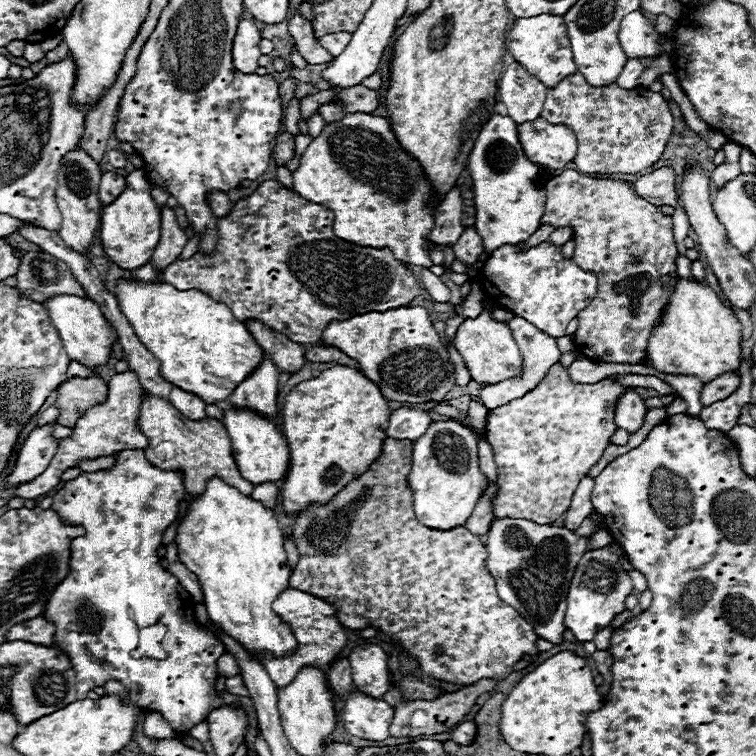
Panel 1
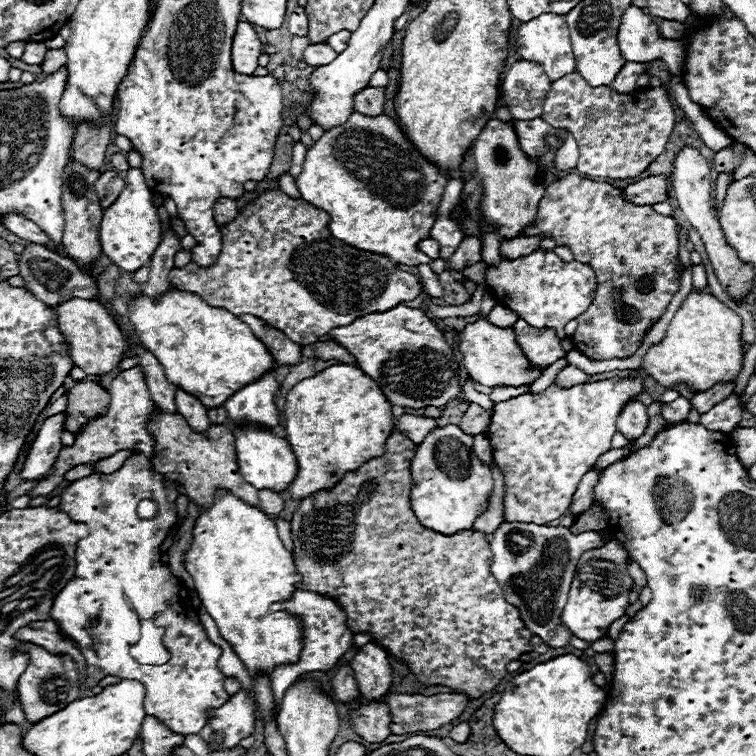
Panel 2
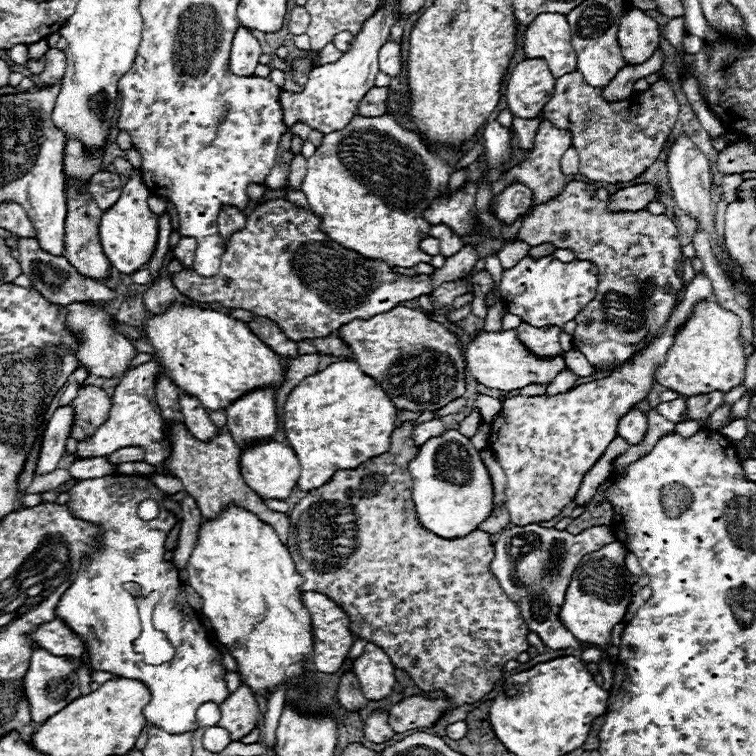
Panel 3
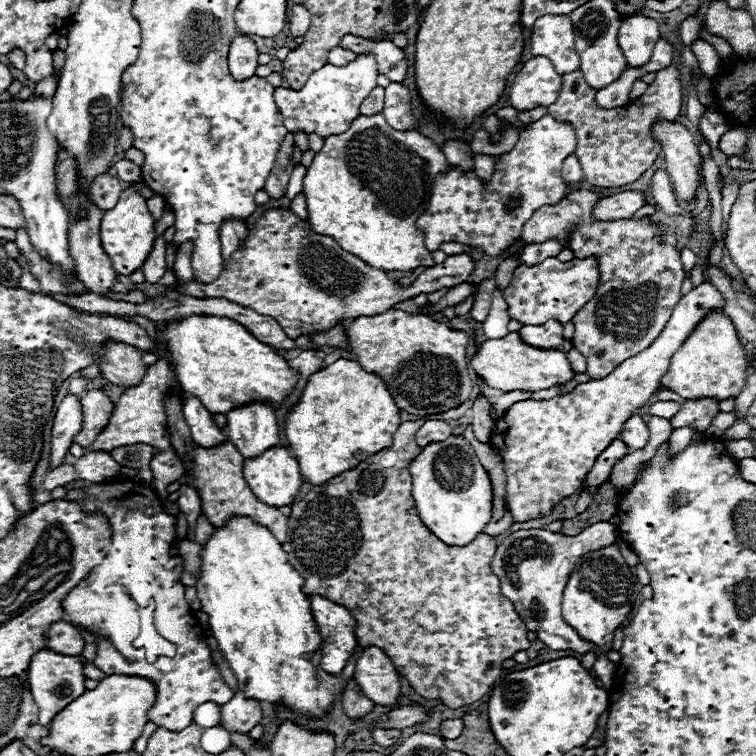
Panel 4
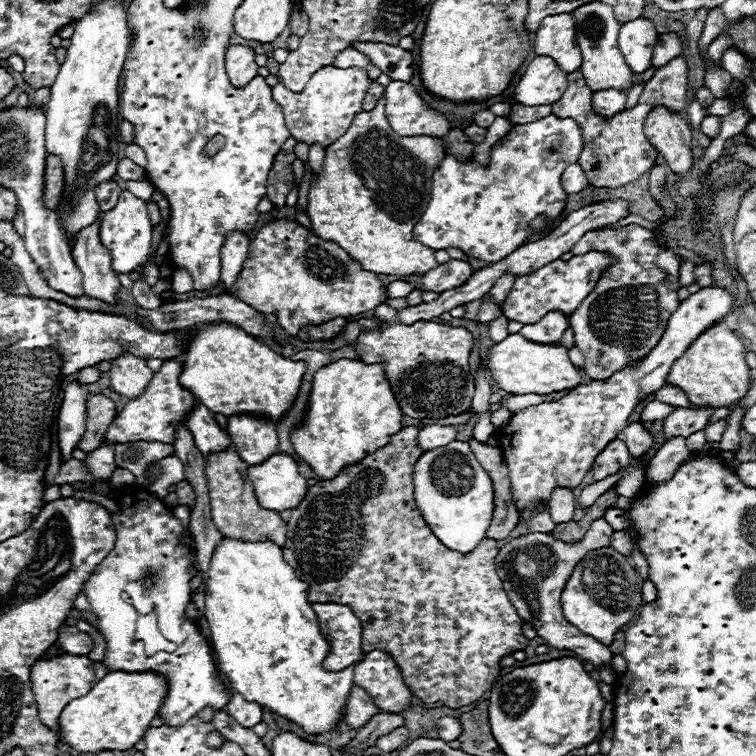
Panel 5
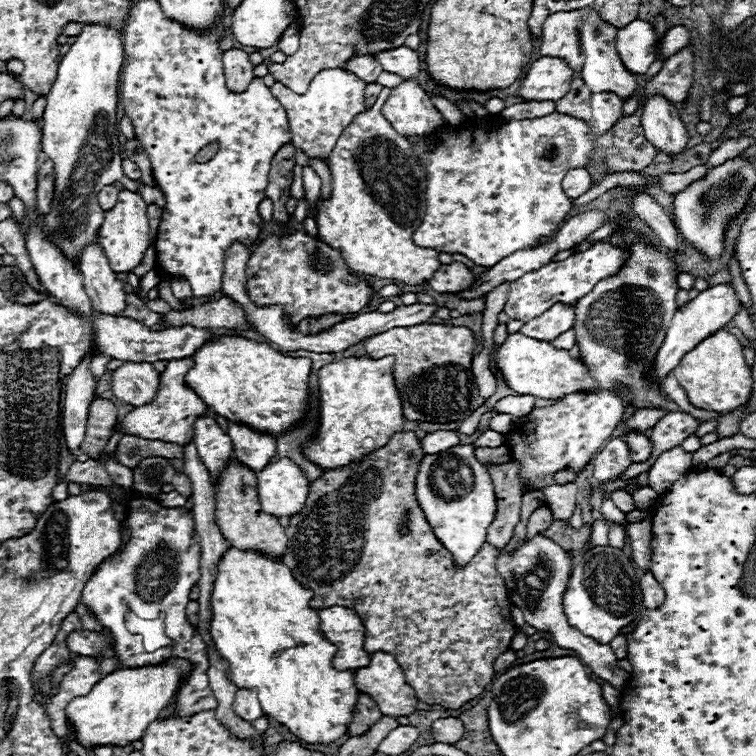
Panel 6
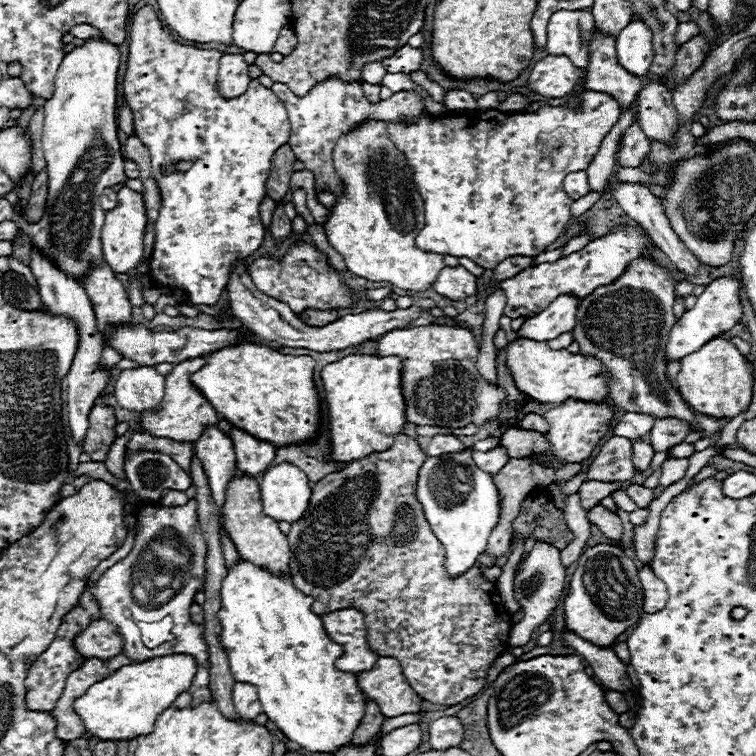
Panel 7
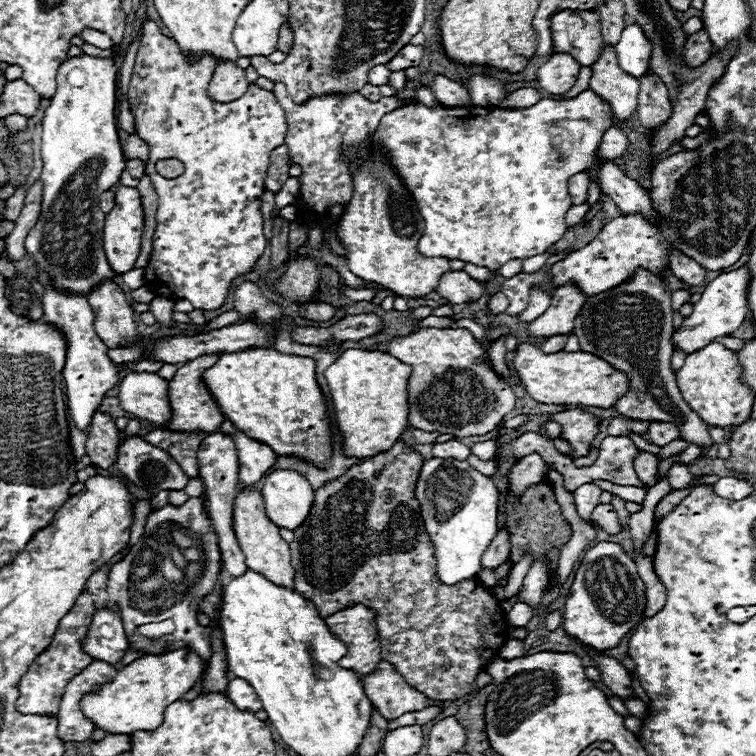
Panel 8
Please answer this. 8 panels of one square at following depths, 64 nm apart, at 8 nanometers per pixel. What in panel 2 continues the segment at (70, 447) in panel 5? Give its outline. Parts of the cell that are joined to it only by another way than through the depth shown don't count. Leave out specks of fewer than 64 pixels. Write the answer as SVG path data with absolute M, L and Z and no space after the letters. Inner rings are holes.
M60 412L60 414L50 416L42 424L42 428L40 428L40 432L38 432L28 456L26 456L24 468L20 472L22 478L36 480L36 478L52 472L52 466L54 466L54 462L62 450L60 438L62 438L64 422L66 422L66 414Z

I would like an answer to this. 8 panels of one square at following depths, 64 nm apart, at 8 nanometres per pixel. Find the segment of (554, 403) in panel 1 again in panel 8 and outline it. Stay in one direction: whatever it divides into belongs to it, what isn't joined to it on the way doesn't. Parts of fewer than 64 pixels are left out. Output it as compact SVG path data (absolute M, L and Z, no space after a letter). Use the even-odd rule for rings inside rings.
M746 266L732 270L732 272L724 272L720 276L716 276L712 282L708 282L708 286L702 292L702 298L694 304L694 312L684 318L680 330L676 334L672 334L672 340L676 346L680 346L684 352L692 354L700 348L704 348L706 344L710 344L712 340L716 340L718 336L728 336L732 334L746 318L748 314L748 284L750 284L750 270ZM580 408L560 412L554 416L554 420L564 426L562 438L566 438L574 446L576 456L586 456L594 442L600 422L592 414L580 410Z

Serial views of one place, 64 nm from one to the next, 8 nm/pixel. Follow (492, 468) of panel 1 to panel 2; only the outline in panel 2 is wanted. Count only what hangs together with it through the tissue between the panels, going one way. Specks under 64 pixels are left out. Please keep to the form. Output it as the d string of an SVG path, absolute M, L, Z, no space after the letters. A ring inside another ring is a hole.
M486 432L474 436L474 452L480 456L480 460L484 460L484 464L492 462L492 448L490 448L490 442L486 438Z

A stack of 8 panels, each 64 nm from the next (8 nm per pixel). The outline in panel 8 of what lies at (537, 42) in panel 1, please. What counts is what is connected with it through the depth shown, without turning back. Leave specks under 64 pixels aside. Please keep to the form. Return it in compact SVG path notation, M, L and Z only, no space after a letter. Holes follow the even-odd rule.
M562 10L554 14L552 38L556 52L572 54L582 66L594 64L604 50L600 16L590 10Z

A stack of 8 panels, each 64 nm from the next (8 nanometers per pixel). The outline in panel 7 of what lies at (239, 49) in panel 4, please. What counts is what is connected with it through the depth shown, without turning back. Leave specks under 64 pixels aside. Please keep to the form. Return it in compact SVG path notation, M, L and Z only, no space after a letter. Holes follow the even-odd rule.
M224 54L218 66L218 92L222 98L236 98L246 92L250 84L248 64L242 54Z

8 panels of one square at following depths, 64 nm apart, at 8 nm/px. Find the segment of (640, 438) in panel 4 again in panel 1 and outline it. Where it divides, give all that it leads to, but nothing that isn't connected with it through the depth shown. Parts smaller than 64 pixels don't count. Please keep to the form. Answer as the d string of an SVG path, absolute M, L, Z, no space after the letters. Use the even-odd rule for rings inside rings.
M634 390L626 392L620 398L620 404L616 404L616 426L630 434L638 432L644 424L646 410L648 408L644 406L644 400Z

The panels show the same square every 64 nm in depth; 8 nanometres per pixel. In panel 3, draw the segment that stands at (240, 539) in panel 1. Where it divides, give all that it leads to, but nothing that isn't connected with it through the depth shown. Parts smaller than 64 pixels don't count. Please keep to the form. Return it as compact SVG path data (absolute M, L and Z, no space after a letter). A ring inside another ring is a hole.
M236 506L226 508L220 514L220 518L206 520L200 526L198 542L192 550L186 572L188 572L188 584L202 598L202 612L210 620L214 636L222 646L226 646L230 656L236 660L242 682L254 694L270 696L282 684L302 694L314 692L316 688L314 670L304 668L304 664L312 658L312 650L314 650L310 614L304 608L302 592L298 590L304 584L304 576L296 572L290 552L284 548L284 544L278 540L276 532L268 524L264 524L244 508L236 508Z

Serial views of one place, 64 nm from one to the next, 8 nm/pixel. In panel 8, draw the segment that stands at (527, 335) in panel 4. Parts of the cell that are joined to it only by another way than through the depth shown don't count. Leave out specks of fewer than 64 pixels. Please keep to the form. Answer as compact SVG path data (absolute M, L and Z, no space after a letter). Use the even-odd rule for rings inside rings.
M576 284L558 286L552 294L552 304L548 310L538 316L528 332L534 336L556 336L568 334L574 328L574 320L586 302L586 294Z

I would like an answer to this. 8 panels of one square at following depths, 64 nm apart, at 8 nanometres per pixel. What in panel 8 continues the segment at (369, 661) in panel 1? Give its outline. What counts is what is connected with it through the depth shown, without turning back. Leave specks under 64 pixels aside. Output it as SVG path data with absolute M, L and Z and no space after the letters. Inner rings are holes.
M386 660L378 664L374 674L362 676L362 686L374 708L386 720L394 720L406 712L426 708L426 696L414 690Z

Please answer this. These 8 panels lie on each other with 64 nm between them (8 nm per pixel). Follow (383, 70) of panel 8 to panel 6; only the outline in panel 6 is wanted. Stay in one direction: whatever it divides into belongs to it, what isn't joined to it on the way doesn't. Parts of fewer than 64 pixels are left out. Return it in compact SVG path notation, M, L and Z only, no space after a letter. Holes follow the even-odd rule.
M358 56L358 58L350 58L346 70L354 72L360 80L364 82L376 82L378 76L382 74L382 66L376 62L376 58L372 56Z

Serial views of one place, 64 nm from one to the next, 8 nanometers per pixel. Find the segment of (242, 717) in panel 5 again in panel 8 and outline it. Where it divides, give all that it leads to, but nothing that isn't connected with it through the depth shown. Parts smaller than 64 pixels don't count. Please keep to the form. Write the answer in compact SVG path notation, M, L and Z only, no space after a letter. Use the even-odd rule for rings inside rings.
M232 678L228 682L228 698L240 708L240 710L252 710L258 712L262 710L262 704L258 700L258 696L254 694L254 688L240 678Z

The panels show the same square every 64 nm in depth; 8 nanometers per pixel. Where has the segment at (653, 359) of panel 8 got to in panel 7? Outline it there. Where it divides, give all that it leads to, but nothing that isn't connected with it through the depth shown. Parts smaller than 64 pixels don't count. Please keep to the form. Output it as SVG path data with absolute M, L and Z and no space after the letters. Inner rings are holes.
M650 258L634 260L620 280L596 288L596 292L580 300L572 332L580 344L580 352L602 360L612 374L610 398L616 408L622 412L652 414L656 418L678 418L688 422L692 432L702 432L694 410L688 408L666 376L666 344L676 322L672 314L674 286L676 282L670 272Z

